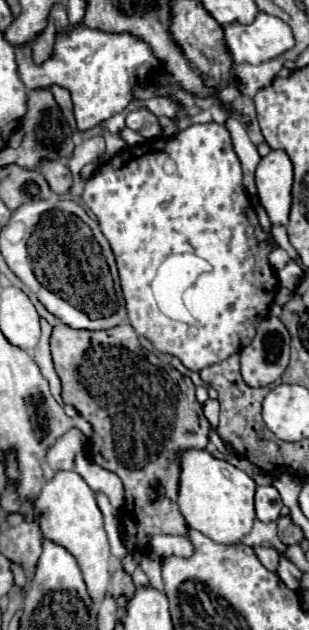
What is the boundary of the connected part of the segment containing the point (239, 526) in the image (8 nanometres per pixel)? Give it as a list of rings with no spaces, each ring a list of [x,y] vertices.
[[[180,450],[180,488],[178,506],[186,524],[218,544],[240,542],[254,524],[256,482],[226,460],[214,458],[208,450]]]

